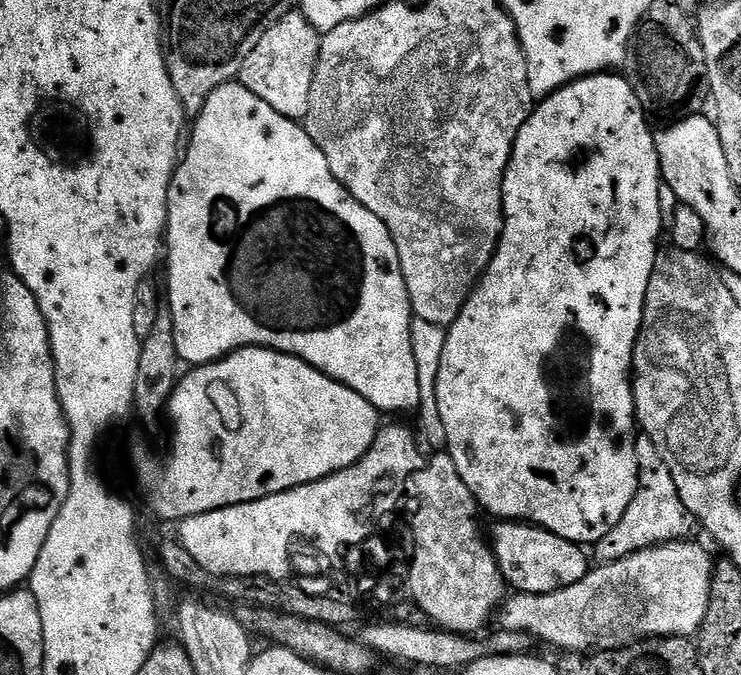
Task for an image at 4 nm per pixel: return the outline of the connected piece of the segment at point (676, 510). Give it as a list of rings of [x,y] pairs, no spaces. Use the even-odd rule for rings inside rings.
[[[637,435],[636,457],[638,458],[638,490],[634,494],[634,502],[626,506],[626,514],[622,514],[622,522],[618,522],[618,526],[614,526],[614,530],[610,530],[606,538],[602,538],[594,545],[594,556],[596,552],[600,564],[621,560],[638,550],[668,544],[672,540],[685,539],[691,533],[688,531],[694,528],[694,521],[678,494],[678,486],[674,486],[674,474],[670,474],[670,466],[666,466],[651,436]]]

